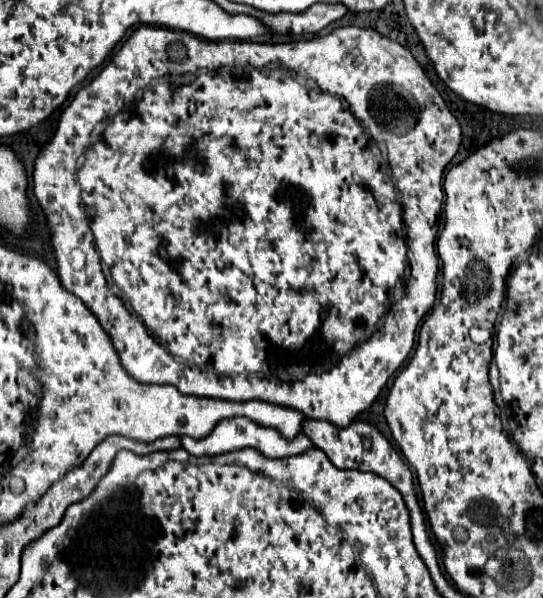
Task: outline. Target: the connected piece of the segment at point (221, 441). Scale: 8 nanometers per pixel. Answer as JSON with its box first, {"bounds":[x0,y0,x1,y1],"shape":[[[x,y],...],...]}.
{"bounds":[182,418,314,458],"shape":[[[228,418],[228,420],[222,420],[206,438],[202,440],[196,440],[196,438],[190,438],[190,436],[182,436],[182,448],[186,452],[190,452],[192,456],[216,456],[216,454],[224,454],[224,452],[234,452],[234,450],[242,450],[242,448],[256,448],[260,450],[264,456],[268,458],[286,458],[286,456],[294,456],[294,454],[302,454],[306,450],[310,450],[314,444],[304,436],[304,434],[298,434],[296,438],[288,440],[284,438],[278,430],[274,428],[264,428],[260,424],[256,424],[254,420],[250,418]]]}

